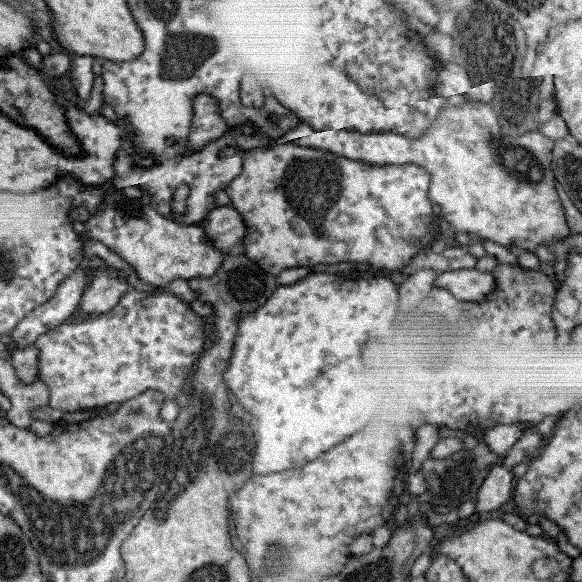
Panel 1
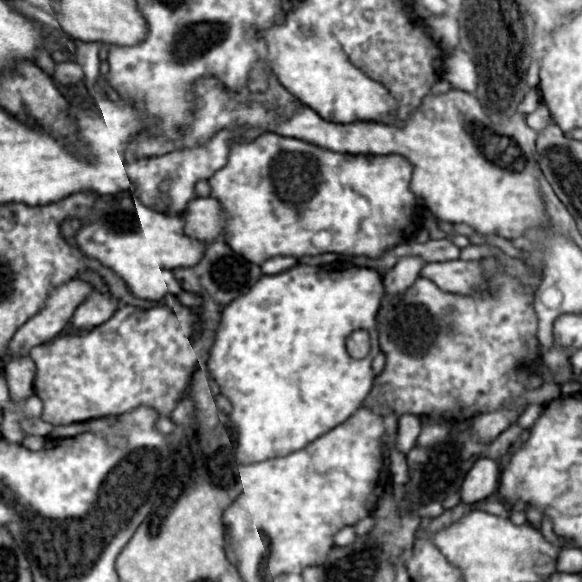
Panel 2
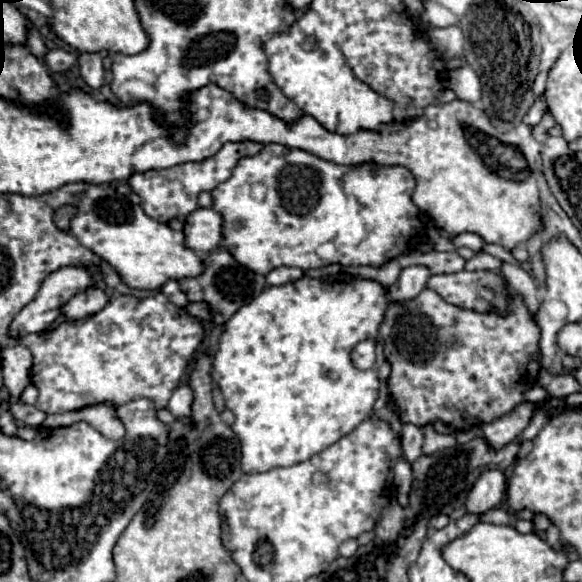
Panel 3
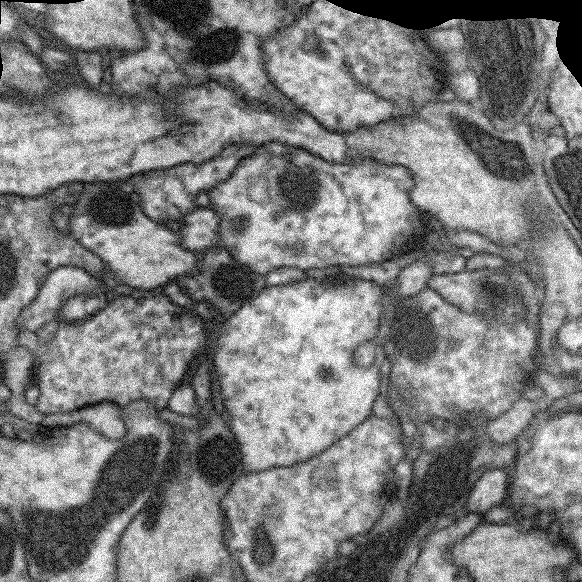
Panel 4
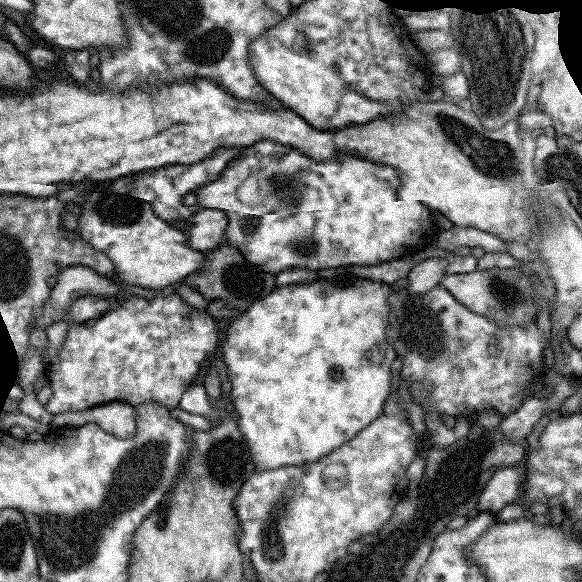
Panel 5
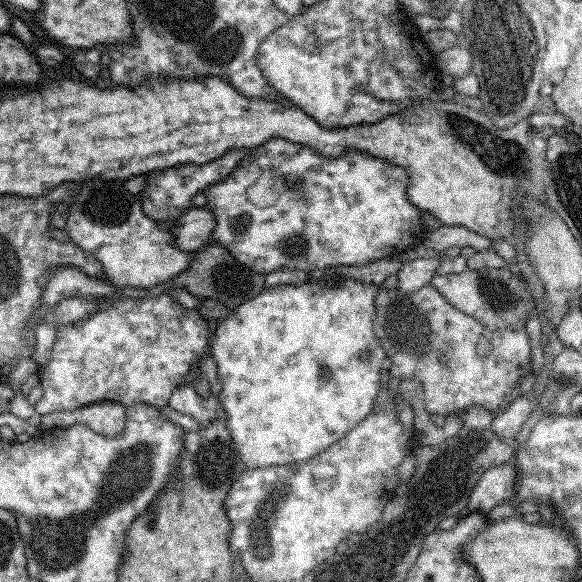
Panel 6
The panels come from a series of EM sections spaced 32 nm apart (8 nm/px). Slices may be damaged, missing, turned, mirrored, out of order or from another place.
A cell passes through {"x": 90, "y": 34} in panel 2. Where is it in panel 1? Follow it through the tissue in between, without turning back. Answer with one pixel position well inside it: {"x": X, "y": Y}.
{"x": 93, "y": 19}

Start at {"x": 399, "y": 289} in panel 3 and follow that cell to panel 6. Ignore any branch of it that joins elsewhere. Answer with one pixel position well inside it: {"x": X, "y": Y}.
{"x": 414, "y": 276}

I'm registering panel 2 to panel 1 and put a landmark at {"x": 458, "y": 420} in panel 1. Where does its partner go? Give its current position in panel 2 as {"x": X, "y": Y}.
{"x": 442, "y": 411}

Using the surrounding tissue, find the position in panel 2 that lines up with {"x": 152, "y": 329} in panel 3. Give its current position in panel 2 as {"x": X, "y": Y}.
{"x": 157, "y": 340}

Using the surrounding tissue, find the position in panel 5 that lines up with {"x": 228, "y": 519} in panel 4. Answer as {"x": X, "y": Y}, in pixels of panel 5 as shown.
{"x": 239, "y": 519}

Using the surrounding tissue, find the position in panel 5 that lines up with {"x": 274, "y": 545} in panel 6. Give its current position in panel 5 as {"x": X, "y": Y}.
{"x": 285, "y": 545}

